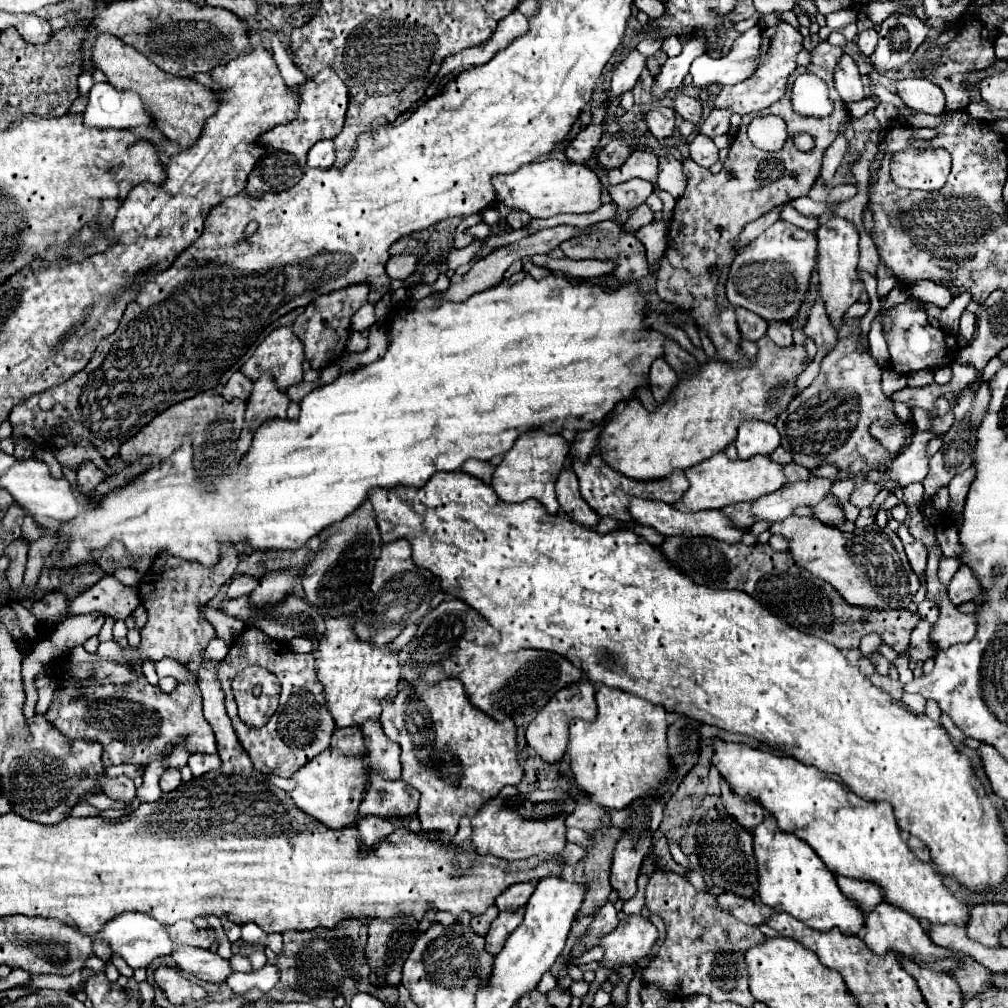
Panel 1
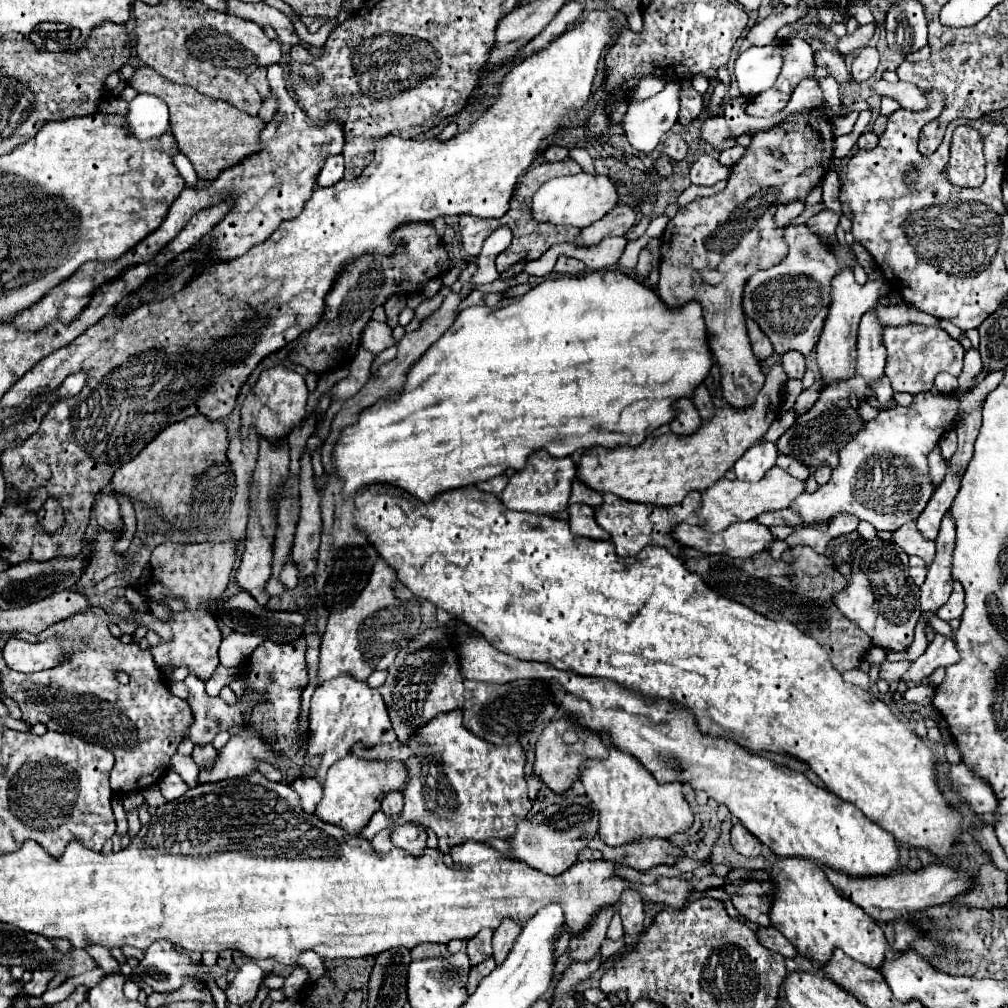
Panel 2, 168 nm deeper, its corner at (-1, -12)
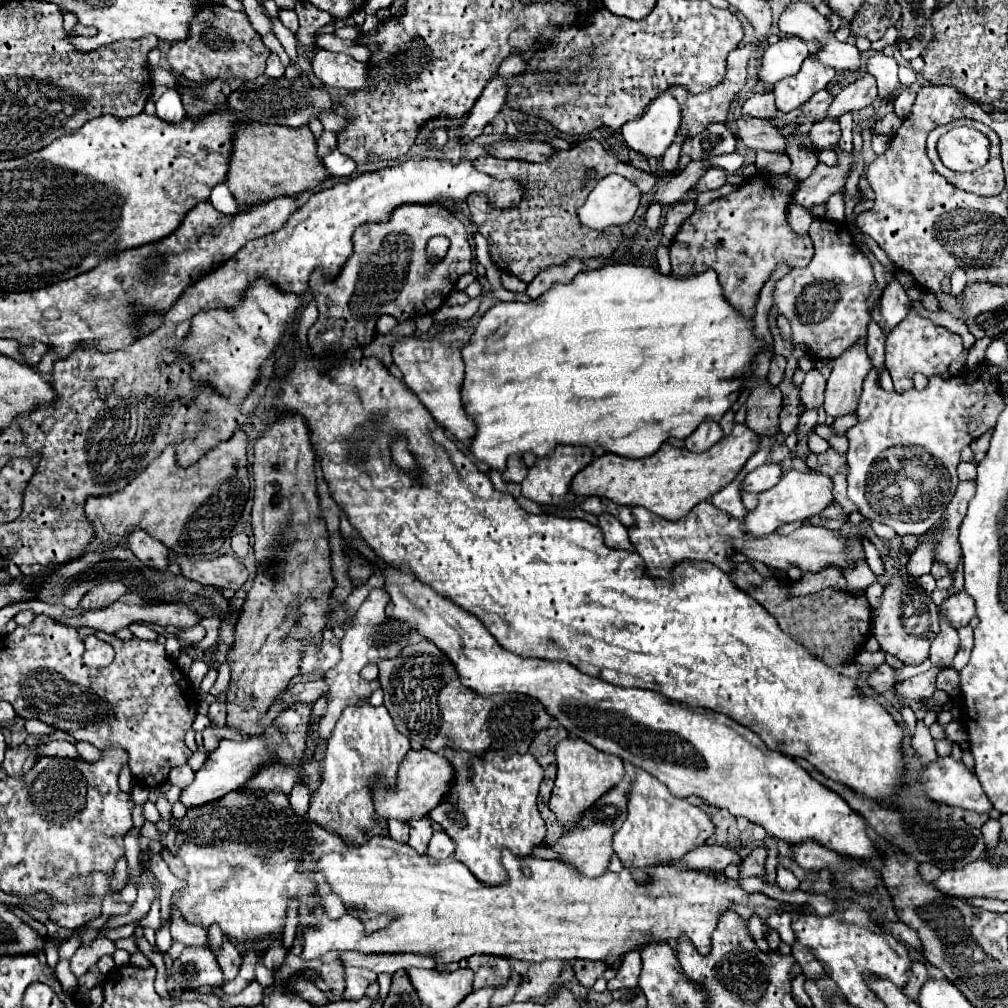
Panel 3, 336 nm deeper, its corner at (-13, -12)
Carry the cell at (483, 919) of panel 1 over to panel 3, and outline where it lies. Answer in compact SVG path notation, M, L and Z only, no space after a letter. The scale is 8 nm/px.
M475 955L467 959L467 967L475 973L473 989L503 987L511 977L511 961L491 955Z

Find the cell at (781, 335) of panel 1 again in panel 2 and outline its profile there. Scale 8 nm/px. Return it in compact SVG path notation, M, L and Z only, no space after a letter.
M785 353L781 355L781 365L787 373L787 377L797 377L801 379L805 373L805 357L801 353Z

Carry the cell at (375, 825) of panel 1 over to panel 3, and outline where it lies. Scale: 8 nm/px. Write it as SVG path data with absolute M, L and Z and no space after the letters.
M391 819L389 821L389 833L391 833L391 839L395 839L399 843L407 843L407 839L409 839L409 825L407 825L407 821Z

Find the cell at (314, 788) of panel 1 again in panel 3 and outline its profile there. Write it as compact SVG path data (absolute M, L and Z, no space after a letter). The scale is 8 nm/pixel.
M429 749L409 751L405 759L399 763L397 789L389 789L379 785L375 789L375 811L387 819L411 821L415 817L429 817L431 809L443 801L443 797L451 791L453 785L453 765L439 753Z

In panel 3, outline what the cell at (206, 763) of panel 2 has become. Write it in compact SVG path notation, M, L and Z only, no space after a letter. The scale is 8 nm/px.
M221 691L215 699L215 703L211 703L211 707L209 707L211 725L219 725L219 727L225 725L225 695L227 695L227 691Z

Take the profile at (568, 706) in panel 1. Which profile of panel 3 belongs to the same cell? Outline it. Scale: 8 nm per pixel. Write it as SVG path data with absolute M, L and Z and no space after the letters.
M567 739L555 747L557 755L557 781L553 787L553 795L549 801L551 811L555 813L557 821L563 829L573 829L583 817L583 809L589 809L603 793L615 787L623 779L623 761L615 755L607 755L593 745L585 743L583 739Z

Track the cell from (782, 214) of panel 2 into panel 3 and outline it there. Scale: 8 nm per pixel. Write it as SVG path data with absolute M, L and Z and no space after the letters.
M835 147L839 161L835 167L827 167L823 163L819 163L815 167L815 171L799 183L799 189L795 189L795 201L803 207L813 207L819 205L823 201L827 201L833 193L839 193L845 189L845 179L849 175L851 169L851 153L841 151L839 147Z

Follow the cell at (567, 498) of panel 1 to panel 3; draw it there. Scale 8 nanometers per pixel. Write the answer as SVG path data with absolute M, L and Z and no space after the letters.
M609 513L599 515L599 527L603 529L607 547L611 547L611 549L633 549L633 545L629 541L627 527L623 527L613 515L609 515Z

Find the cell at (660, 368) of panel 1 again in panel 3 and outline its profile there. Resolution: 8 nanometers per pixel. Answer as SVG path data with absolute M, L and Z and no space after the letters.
M705 421L701 423L693 435L689 435L685 439L685 447L689 451L695 451L695 453L701 453L701 451L707 451L711 445L715 445L717 441L723 439L723 431L721 427L715 423L715 421Z

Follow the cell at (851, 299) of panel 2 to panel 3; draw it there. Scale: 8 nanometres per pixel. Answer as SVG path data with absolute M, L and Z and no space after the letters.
M865 345L851 347L841 357L833 359L833 371L825 389L825 413L833 419L841 415L855 415L863 379L871 369Z

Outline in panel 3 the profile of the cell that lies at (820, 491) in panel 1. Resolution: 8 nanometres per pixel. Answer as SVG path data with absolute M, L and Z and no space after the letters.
M983 361L975 371L967 371L965 375L949 379L939 375L929 377L929 383L923 391L909 389L905 393L887 393L879 385L879 373L875 367L871 367L859 399L857 425L847 431L847 495L855 505L859 505L863 517L889 525L897 535L925 535L933 523L939 521L951 503L951 497L955 495L955 485L959 485L957 465L961 463L961 451L981 435L993 431L995 421L1003 411L1005 397L999 393L999 375L1003 371L1007 369Z

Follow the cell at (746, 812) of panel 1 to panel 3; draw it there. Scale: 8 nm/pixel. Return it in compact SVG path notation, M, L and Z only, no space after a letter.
M761 845L761 847L757 847L757 849L753 849L747 857L745 857L745 861L743 861L743 865L739 867L739 871L741 871L741 877L759 877L759 879L763 879L763 883L767 883L765 881L765 859L767 859L767 849Z

